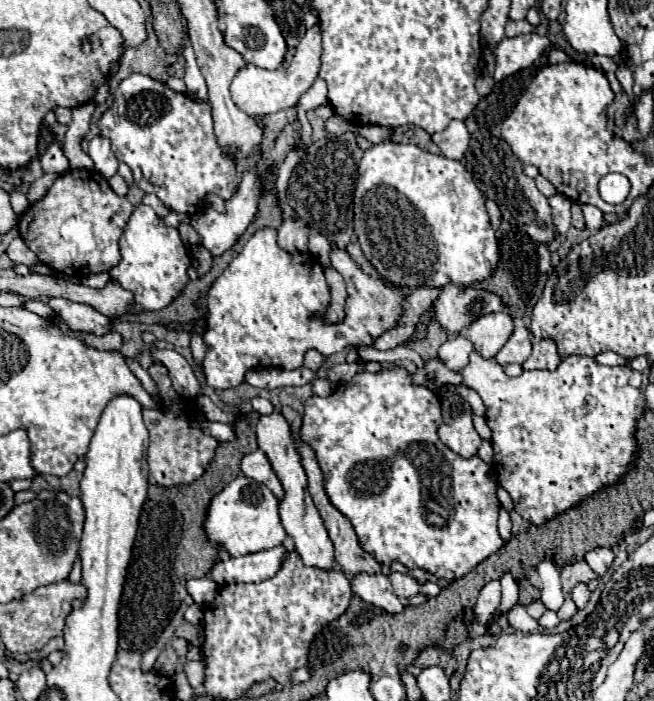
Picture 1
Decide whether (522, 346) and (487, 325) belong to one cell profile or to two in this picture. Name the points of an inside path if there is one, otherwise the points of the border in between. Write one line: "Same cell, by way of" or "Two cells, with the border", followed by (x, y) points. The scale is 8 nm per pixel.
Two cells, with the border (495, 358), (496, 354), (502, 349), (502, 346), (504, 346), (504, 344), (508, 342), (515, 328)

